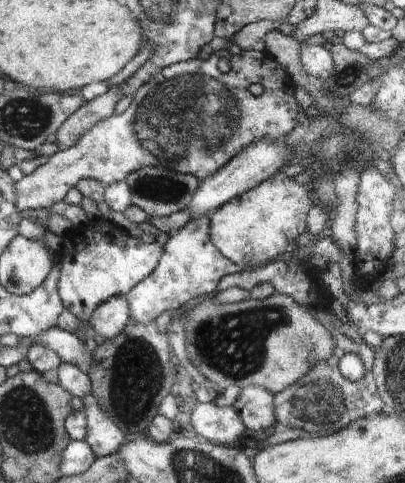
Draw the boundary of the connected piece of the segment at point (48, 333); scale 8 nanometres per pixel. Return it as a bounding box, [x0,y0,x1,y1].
[34,326,93,368]

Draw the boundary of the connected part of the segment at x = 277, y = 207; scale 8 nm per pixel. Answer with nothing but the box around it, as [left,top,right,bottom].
[209,172,312,268]

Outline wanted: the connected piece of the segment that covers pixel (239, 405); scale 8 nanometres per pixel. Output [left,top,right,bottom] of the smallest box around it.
[233,385,278,436]

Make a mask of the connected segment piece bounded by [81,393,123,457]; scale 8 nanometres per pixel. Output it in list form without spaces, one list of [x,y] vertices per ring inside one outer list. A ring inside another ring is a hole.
[[[93,393],[81,399],[88,426],[86,444],[96,457],[115,454],[121,448],[123,439],[117,423],[106,414],[105,410],[102,410],[101,402],[94,398]]]

